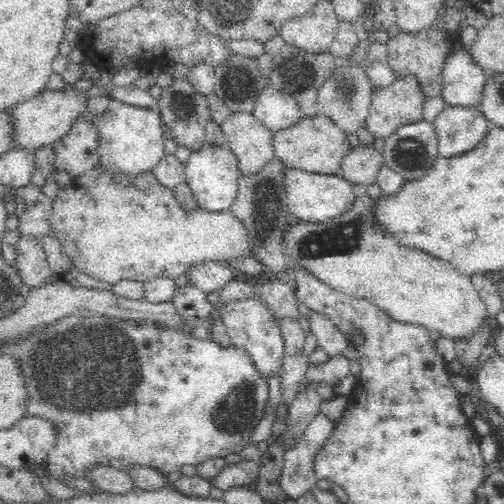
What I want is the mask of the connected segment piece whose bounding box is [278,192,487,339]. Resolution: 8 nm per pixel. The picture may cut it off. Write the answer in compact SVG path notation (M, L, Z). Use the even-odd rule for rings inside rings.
M366 192L366 196L357 196L348 210L336 216L316 222L292 218L281 230L278 247L282 256L297 270L350 298L367 300L394 320L422 325L428 330L438 331L442 336L455 339L470 334L487 313L469 276L460 274L449 262L403 242L398 233L378 221L378 202L381 202L381 197L374 198Z

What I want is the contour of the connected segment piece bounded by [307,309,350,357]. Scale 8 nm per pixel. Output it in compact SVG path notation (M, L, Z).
M310 309L307 320L310 330L317 338L318 346L326 349L330 356L333 357L338 353L349 352L349 344L344 333L328 317L328 313Z

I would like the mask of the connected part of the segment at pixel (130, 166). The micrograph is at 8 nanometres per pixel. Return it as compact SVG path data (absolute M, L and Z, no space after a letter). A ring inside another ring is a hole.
M108 100L103 113L94 116L97 132L100 133L100 163L107 169L138 174L153 170L165 155L164 140L167 130L163 128L161 110L149 106L130 106L120 100Z

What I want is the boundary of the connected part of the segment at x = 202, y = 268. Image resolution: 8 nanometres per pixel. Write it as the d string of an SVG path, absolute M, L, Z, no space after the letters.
M220 262L192 265L185 273L190 283L202 287L202 290L207 293L217 293L237 275L237 271L233 267Z

